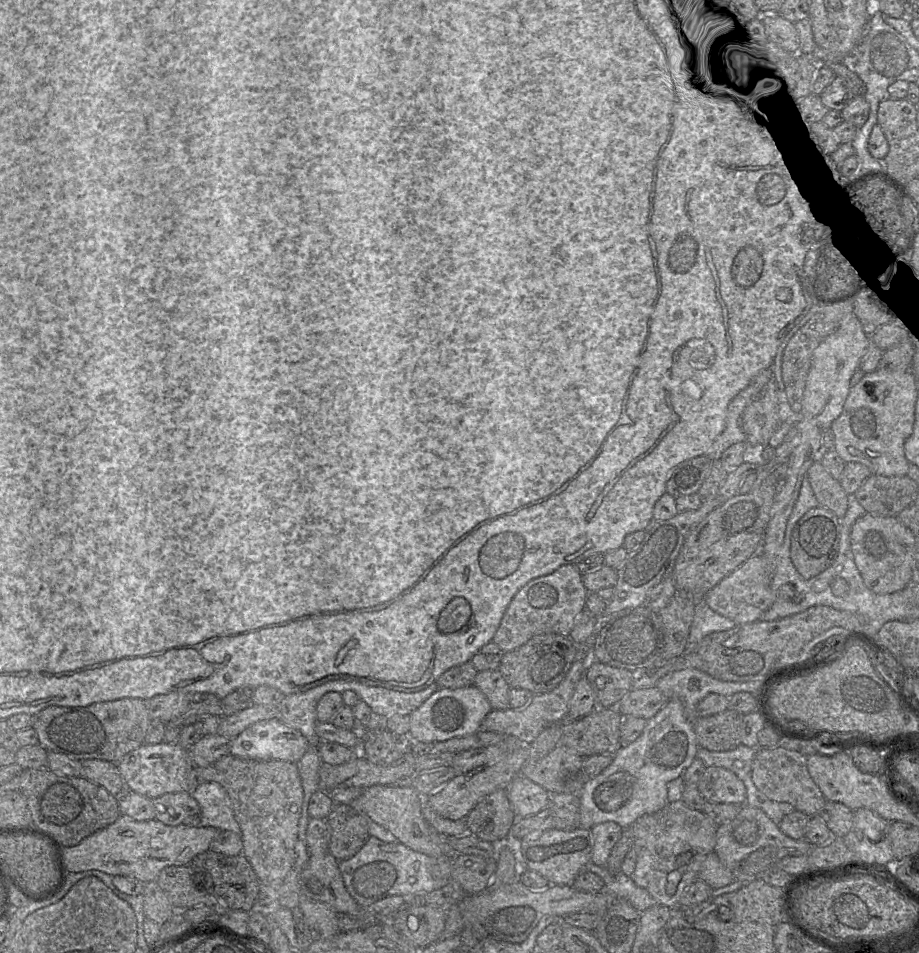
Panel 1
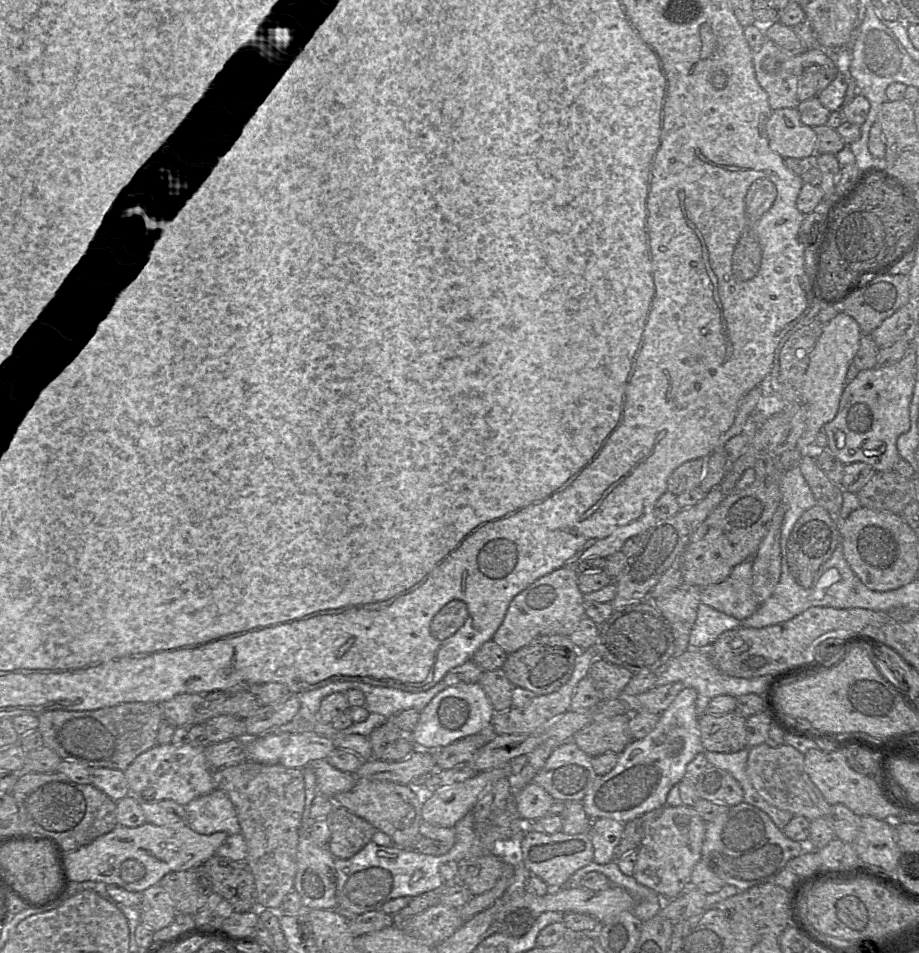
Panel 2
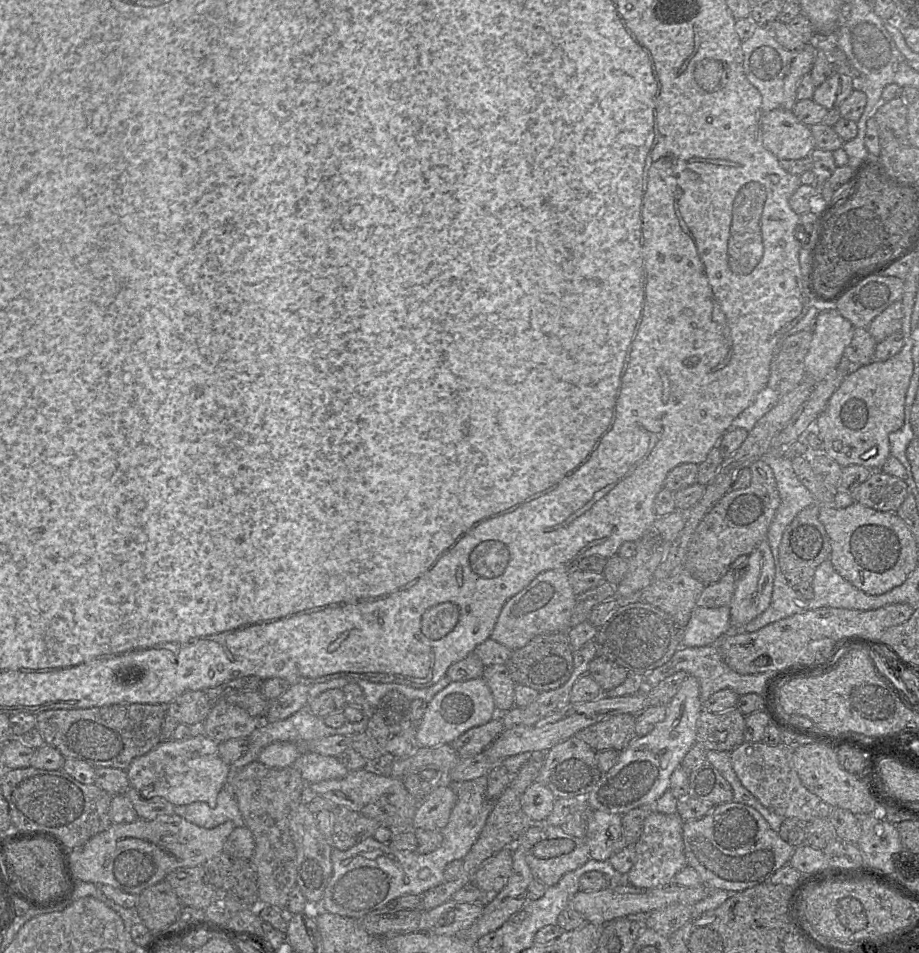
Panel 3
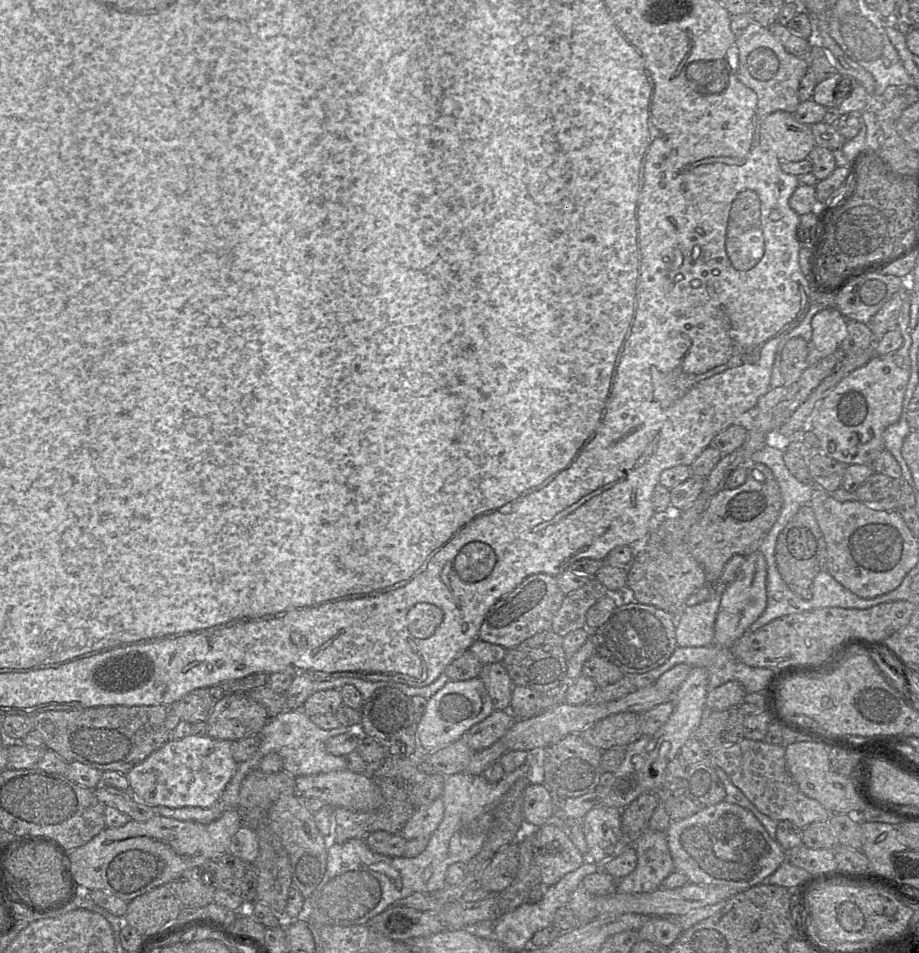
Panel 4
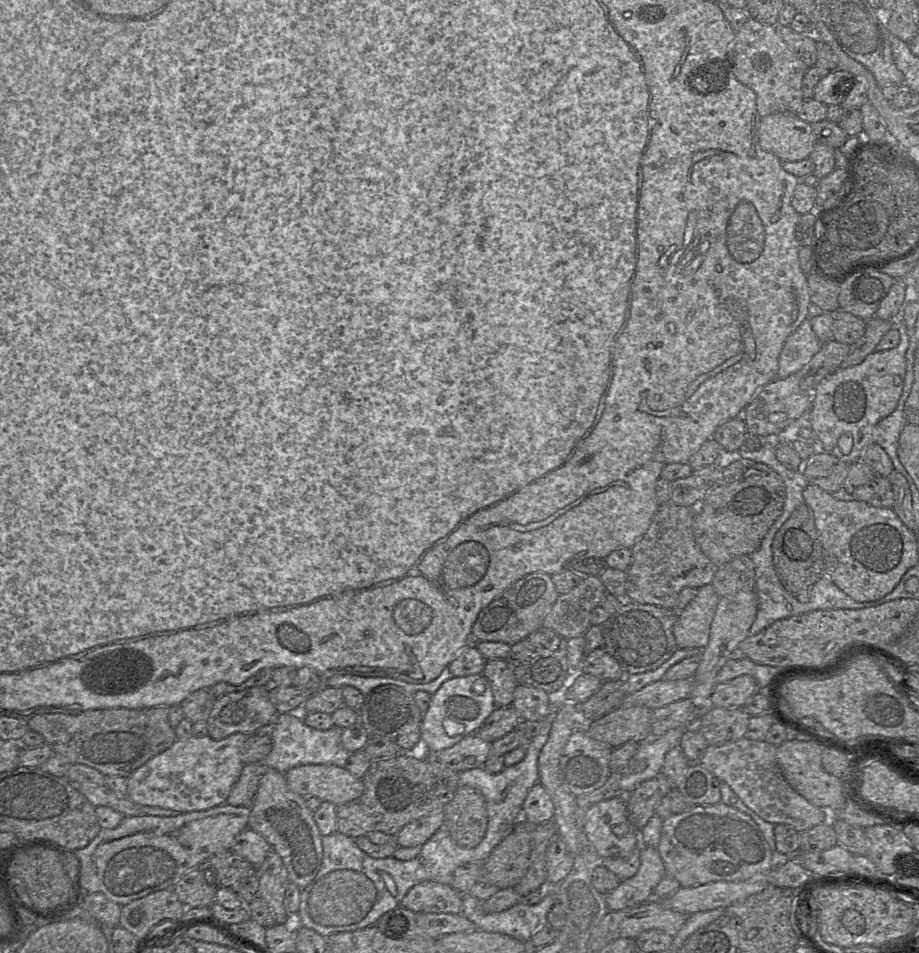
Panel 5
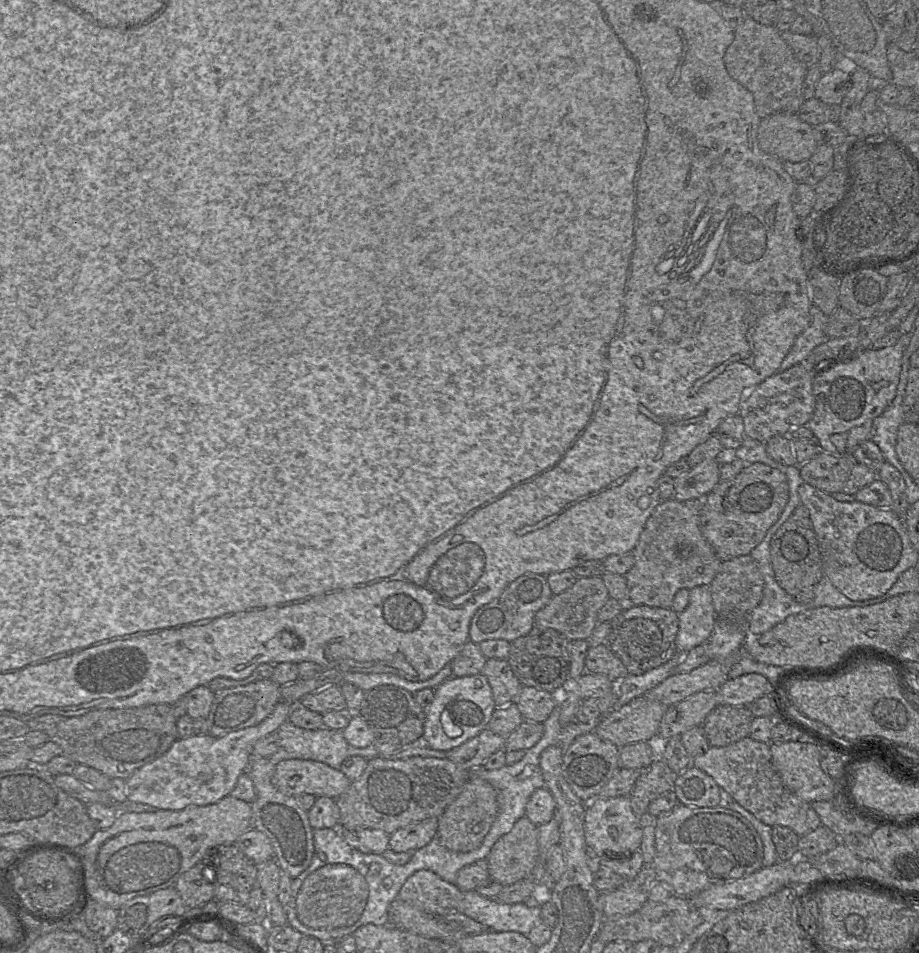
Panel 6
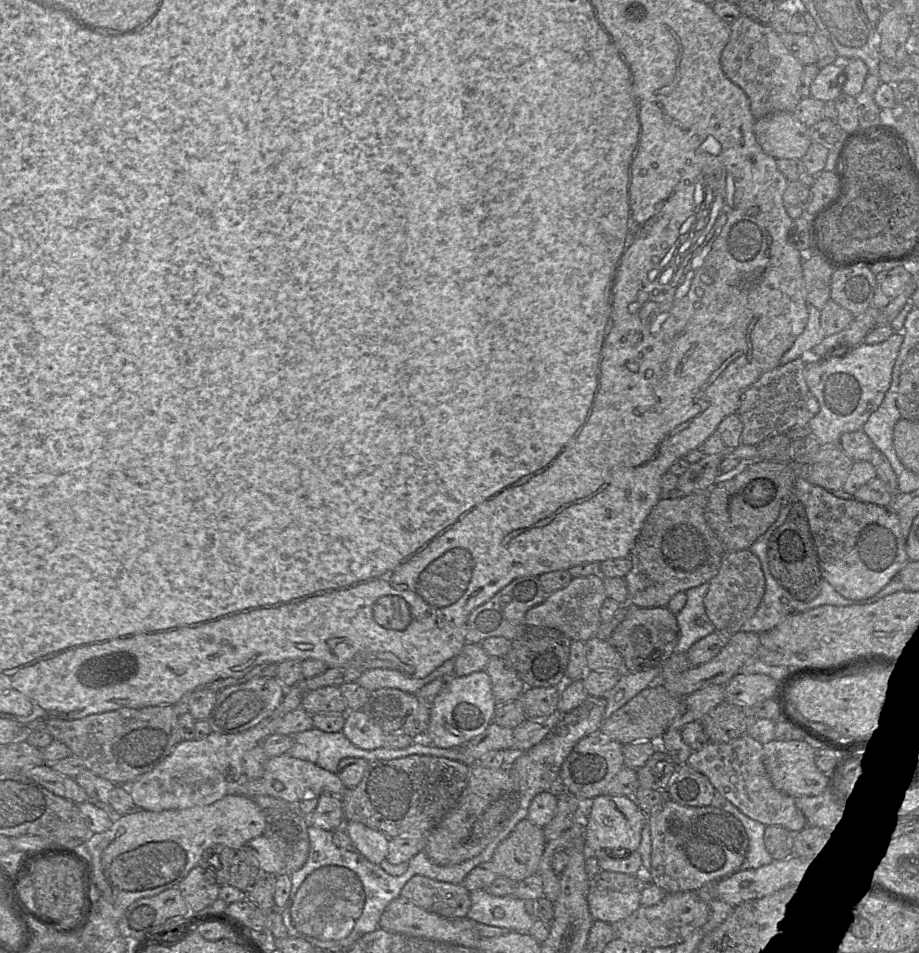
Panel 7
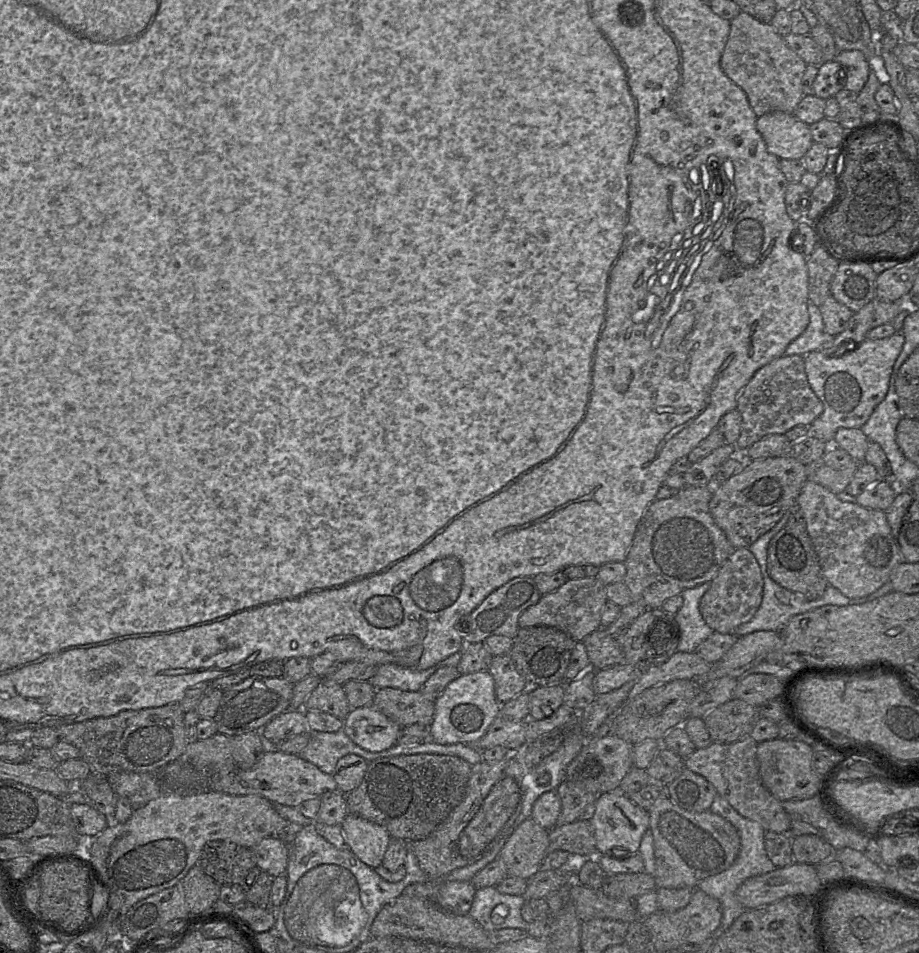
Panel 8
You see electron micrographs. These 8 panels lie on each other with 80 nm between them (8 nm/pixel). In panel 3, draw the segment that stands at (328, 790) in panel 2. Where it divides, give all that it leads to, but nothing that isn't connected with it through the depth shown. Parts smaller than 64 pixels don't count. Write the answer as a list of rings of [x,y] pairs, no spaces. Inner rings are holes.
[[[312,752],[301,754],[291,767],[300,772],[306,784],[340,779],[349,772],[336,756],[325,756]]]

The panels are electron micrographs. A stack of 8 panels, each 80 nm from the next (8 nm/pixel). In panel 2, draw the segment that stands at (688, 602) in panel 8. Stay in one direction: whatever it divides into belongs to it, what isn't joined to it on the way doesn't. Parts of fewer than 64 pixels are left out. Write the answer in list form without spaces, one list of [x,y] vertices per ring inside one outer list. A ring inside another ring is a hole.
[[[701,602],[690,632],[689,647],[708,649],[722,633],[736,629],[740,625],[740,620]]]

